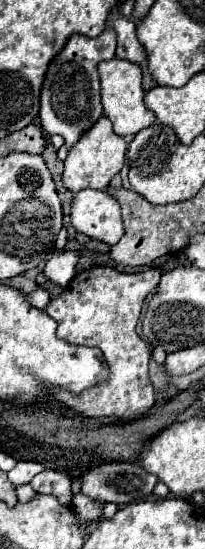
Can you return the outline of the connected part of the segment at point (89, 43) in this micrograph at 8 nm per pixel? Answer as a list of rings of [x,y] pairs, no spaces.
[[[109,29],[97,37],[85,37],[73,33],[67,39],[61,53],[47,67],[43,89],[41,89],[39,119],[41,119],[41,127],[49,135],[61,135],[67,147],[71,147],[81,137],[81,133],[89,129],[103,113],[97,63],[115,57],[115,39],[117,35]]]

